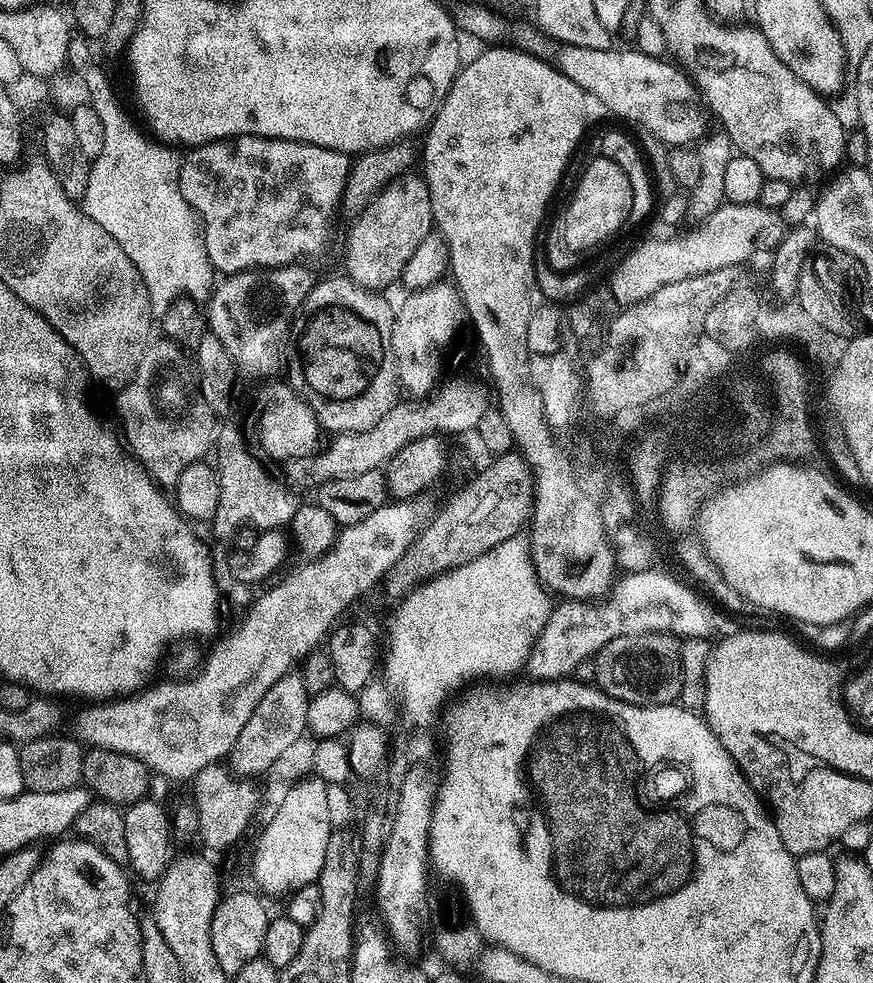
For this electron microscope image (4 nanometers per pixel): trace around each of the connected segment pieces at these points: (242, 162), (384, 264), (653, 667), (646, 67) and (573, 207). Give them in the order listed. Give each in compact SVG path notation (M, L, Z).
M233 136L226 140L215 140L209 144L202 144L191 149L192 152L189 156L183 157L183 164L180 168L180 188L182 197L189 203L189 206L193 208L200 219L200 223L203 224L204 238L206 244L206 251L209 255L210 262L212 263L215 271L220 274L235 274L237 272L250 272L253 270L267 270L270 268L287 268L289 266L299 265L301 262L308 262L304 260L316 260L328 247L332 244L332 219L336 216L336 211L341 211L342 201L344 199L344 189L348 186L348 173L350 171L350 160L345 153L335 152L329 148L323 148L322 146L314 146L313 144L307 144L306 142L298 142L297 140L272 140L269 136Z
M409 170L403 176L395 176L386 187L374 197L360 215L351 221L352 229L348 232L348 242L344 254L344 268L349 280L370 292L383 293L392 283L399 281L404 275L406 262L410 262L410 254L418 250L418 242L422 238L433 235L434 225L430 210L430 190L426 186L423 175Z
M647 632L637 636L619 636L597 652L596 687L608 696L618 698L634 706L662 706L674 704L680 699L681 641L671 634Z
M564 46L559 51L560 58L554 63L560 72L595 103L597 100L605 104L618 119L637 124L642 131L669 146L688 146L691 140L701 139L706 112L700 92L683 67L667 64L667 59L650 57L637 50L603 52Z
M597 155L595 159L585 166L584 173L581 174L580 181L577 182L576 189L572 192L572 201L569 202L568 209L564 212L564 244L576 252L596 248L603 240L610 239L623 226L624 219L629 219L632 211L630 181L626 179L626 174L622 174L622 166L610 162L605 156Z

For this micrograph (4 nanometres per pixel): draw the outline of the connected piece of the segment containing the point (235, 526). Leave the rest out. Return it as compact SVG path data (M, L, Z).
M237 442L221 449L220 464L218 463L220 501L210 527L218 535L227 536L227 538L234 537L242 528L287 529L292 523L294 514L301 506L301 497L296 497L299 495L285 487L279 479L276 481L260 465L261 457L251 456L242 445L243 443Z

